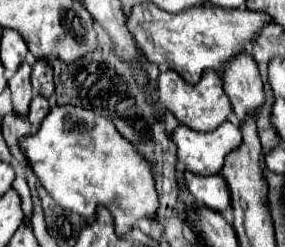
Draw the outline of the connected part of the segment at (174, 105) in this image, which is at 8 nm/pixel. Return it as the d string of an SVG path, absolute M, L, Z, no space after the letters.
M163 70L157 80L157 90L159 90L159 98L163 100L163 106L181 124L189 126L191 130L211 132L233 114L231 100L223 90L223 80L215 72L205 72L201 76L201 80L193 86L193 84L187 84L183 78L179 78L179 74L175 70Z

